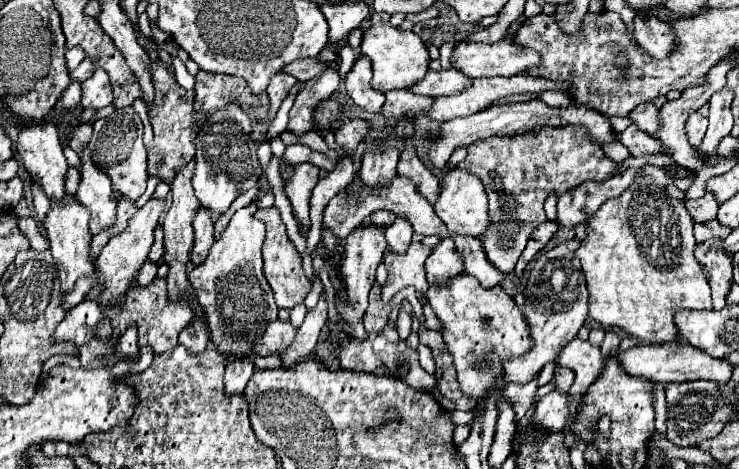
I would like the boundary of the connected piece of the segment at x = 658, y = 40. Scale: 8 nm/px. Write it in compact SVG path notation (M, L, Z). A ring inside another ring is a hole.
M635 16L635 40L649 50L653 58L665 58L675 50L675 32L671 30L671 24L659 18L645 22L643 16Z

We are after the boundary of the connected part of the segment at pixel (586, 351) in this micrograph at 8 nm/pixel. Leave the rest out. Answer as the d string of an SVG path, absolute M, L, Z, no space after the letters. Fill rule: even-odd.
M573 338L559 352L557 364L575 370L575 382L569 388L569 392L571 392L571 418L573 418L573 414L577 412L577 402L579 402L581 394L599 376L603 364L605 364L605 358L601 356L599 348L591 346L587 340Z

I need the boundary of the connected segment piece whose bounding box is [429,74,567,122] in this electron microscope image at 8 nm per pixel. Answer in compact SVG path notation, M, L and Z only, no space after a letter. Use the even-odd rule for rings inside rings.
M517 74L517 76L493 76L493 78L477 78L473 82L471 88L453 94L453 96L439 96L433 102L433 108L429 110L429 118L437 120L437 122L447 122L453 118L463 118L463 116L471 116L487 106L497 104L501 98L509 98L515 94L541 94L545 90L567 90L565 82L551 82L551 80L543 80L543 78L535 78L531 74Z

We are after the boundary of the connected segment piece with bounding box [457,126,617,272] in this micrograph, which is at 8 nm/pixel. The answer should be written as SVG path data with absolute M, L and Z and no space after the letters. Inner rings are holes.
M583 126L541 128L537 134L523 132L517 136L479 140L467 148L467 158L457 168L479 176L487 190L489 214L495 224L481 240L487 258L501 272L513 272L533 228L547 220L543 202L549 194L561 196L583 182L605 182L617 174L617 162L607 158L599 144L591 142Z

